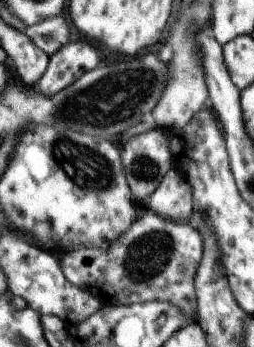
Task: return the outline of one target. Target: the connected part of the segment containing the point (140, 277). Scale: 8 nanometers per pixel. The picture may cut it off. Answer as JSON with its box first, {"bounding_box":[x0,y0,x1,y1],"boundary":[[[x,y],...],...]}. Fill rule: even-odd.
{"bounding_box":[58,207,202,317],"boundary":[[[143,207],[139,217],[131,227],[121,233],[107,251],[101,249],[76,249],[58,256],[61,273],[71,285],[81,288],[99,301],[101,306],[129,305],[148,301],[169,302],[181,308],[189,317],[196,315],[194,275],[202,257],[202,237],[189,221],[163,219],[153,211]]]}

